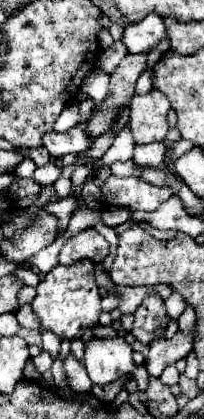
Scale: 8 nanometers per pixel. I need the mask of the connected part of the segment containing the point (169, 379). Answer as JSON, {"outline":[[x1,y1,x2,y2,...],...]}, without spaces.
{"outline":[[171,363,171,365,167,365,167,367,165,367,165,371,161,373,161,381,163,381,165,385,169,385,169,387,171,387,171,385,175,385,175,383,179,381,179,375,181,375,181,373,179,373,179,371,177,371,177,367]]}

